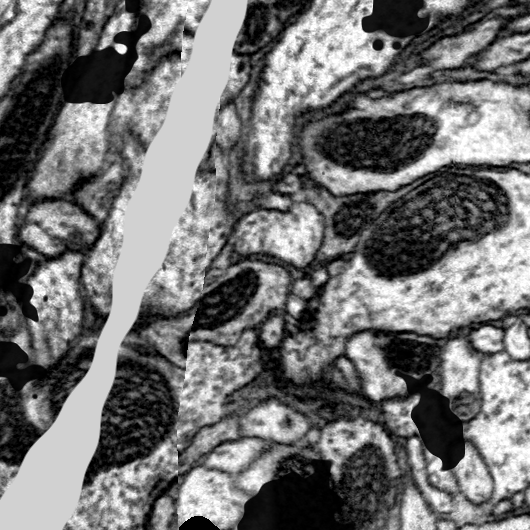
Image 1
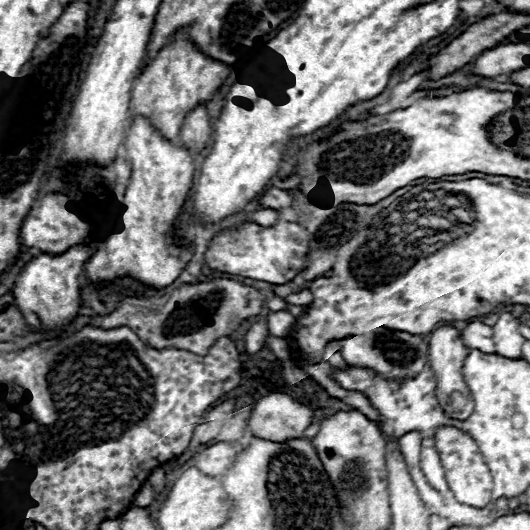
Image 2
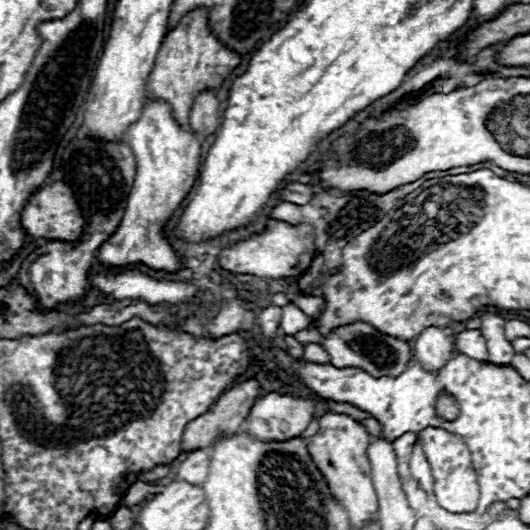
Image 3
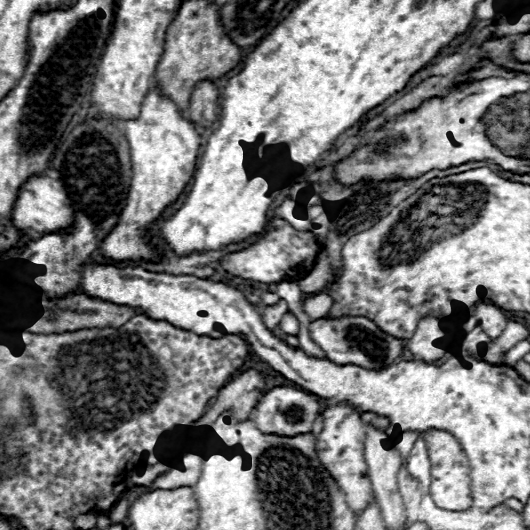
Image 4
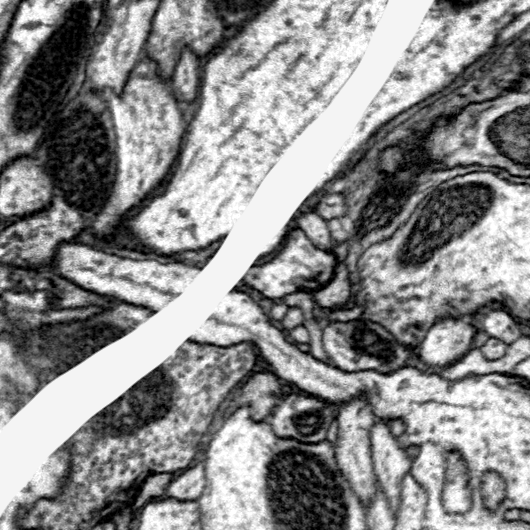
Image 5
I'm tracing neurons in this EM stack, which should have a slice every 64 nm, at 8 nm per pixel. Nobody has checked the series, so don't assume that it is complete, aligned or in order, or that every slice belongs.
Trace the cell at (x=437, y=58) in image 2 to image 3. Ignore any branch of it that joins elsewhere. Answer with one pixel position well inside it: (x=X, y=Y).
(x=518, y=19)

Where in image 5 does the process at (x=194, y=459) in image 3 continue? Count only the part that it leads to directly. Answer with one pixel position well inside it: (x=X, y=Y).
(x=189, y=486)

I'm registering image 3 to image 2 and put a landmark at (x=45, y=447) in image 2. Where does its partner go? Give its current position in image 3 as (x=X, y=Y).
(x=55, y=441)

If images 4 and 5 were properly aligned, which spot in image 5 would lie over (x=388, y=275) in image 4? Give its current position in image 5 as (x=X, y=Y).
(x=400, y=285)

